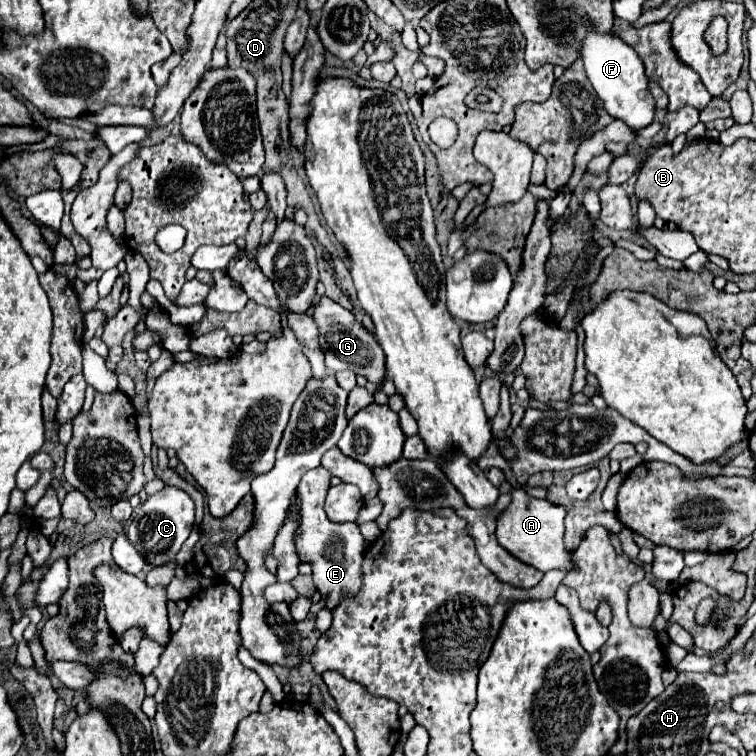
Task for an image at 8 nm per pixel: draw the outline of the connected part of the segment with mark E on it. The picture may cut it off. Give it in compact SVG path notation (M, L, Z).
M317 466L315 470L309 470L303 478L301 484L297 488L297 498L301 500L301 524L297 528L297 536L295 536L295 544L297 544L297 554L303 562L309 562L313 568L313 582L317 592L321 594L321 598L325 598L325 608L327 610L335 610L337 604L341 604L343 598L351 598L357 596L357 590L361 590L361 564L363 564L363 536L359 532L357 524L335 524L327 518L323 504L325 504L325 496L329 490L329 480L331 474L329 470L325 470L323 466Z

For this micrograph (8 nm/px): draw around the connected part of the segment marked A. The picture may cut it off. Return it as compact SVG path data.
M523 488L513 490L511 496L513 496L513 502L497 518L497 540L499 540L499 544L507 552L511 552L515 558L519 558L521 562L525 562L525 564L529 564L541 572L549 572L549 570L573 572L575 570L573 556L563 544L563 534L565 534L563 518L567 514L567 508L551 504L549 500L531 498L525 494Z

